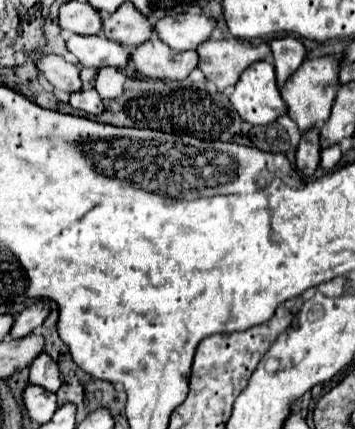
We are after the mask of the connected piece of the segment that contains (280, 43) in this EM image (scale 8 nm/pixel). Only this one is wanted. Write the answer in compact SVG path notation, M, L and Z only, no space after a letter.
M293 36L275 38L269 42L275 58L275 72L277 72L277 84L283 86L285 80L303 64L305 60L305 46L301 40Z

